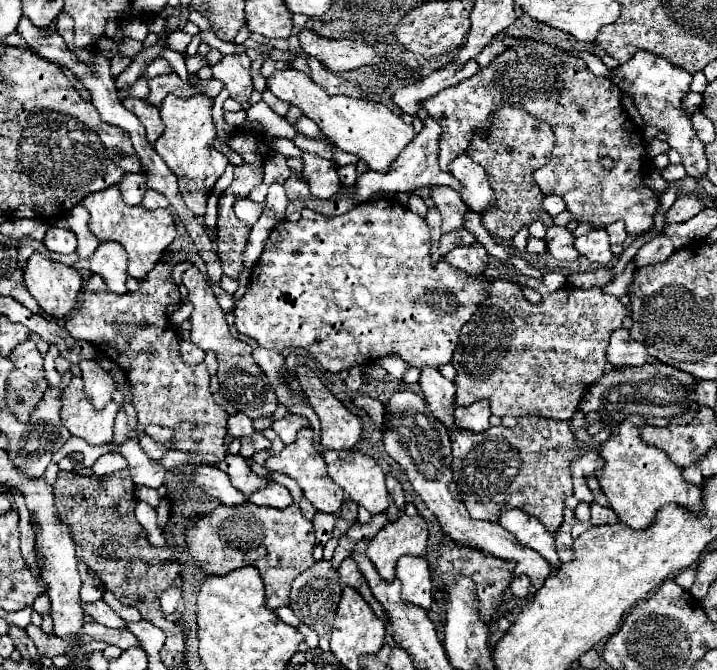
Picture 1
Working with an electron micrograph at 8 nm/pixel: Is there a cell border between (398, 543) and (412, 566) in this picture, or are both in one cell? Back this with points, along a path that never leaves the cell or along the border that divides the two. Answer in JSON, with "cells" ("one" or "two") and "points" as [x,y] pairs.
{"cells":"two","points":[[397,579],[395,574],[395,568],[396,563],[400,560],[400,557],[424,557]]}

